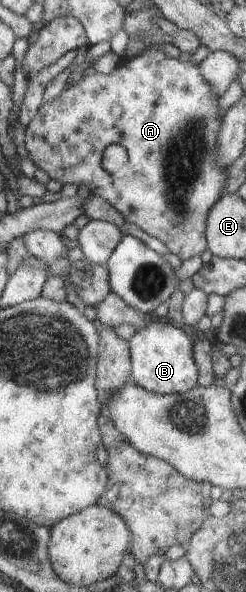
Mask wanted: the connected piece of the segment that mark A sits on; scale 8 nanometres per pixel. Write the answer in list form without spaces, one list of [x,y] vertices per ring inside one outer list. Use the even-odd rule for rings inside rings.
[[[152,46],[147,49],[141,57],[131,59],[125,65],[119,65],[110,74],[102,74],[99,72],[93,75],[84,75],[84,79],[79,83],[65,89],[54,100],[43,102],[38,109],[35,117],[26,125],[25,145],[28,151],[28,156],[37,165],[38,169],[43,169],[50,179],[56,179],[63,183],[73,183],[79,187],[85,185],[91,191],[91,195],[99,196],[101,199],[110,203],[115,209],[123,215],[129,224],[135,224],[140,227],[151,237],[157,237],[161,243],[167,245],[167,249],[173,255],[176,255],[182,262],[190,260],[192,257],[200,256],[206,249],[208,243],[206,240],[206,217],[208,211],[213,207],[213,204],[223,195],[224,187],[226,186],[226,169],[220,165],[218,159],[218,131],[222,124],[222,117],[218,110],[218,98],[212,93],[212,87],[207,79],[202,76],[199,71],[199,66],[193,61],[181,62],[179,59],[166,57],[158,46]],[[119,105],[123,109],[123,115],[115,117],[111,113],[111,107]],[[117,144],[127,150],[129,154],[129,169],[123,175],[116,178],[114,175],[107,173],[102,166],[102,155],[106,147]]]

